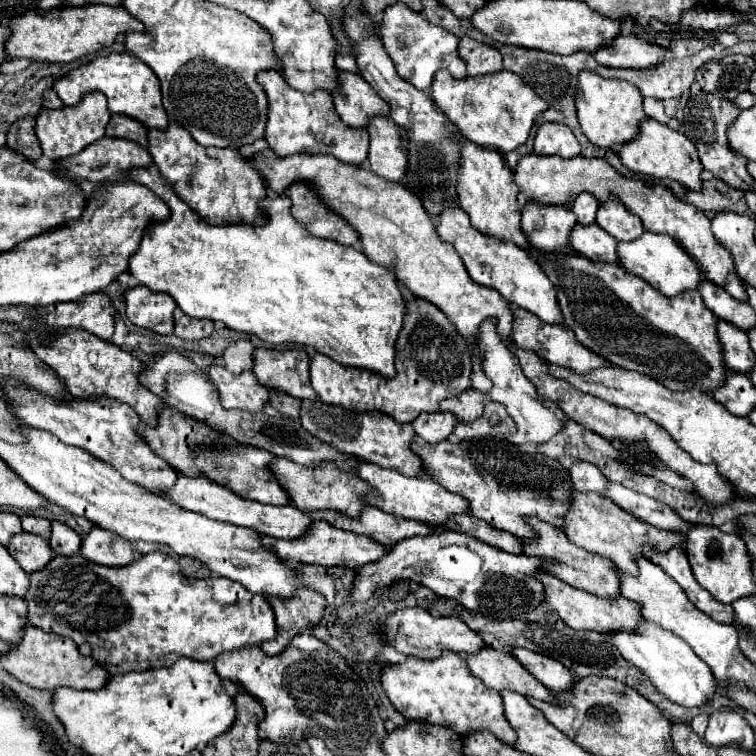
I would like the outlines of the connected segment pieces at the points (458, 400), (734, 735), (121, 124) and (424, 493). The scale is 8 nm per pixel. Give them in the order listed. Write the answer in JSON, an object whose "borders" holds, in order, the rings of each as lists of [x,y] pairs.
{"borders":[[[[467,389],[465,393],[445,399],[441,403],[441,411],[449,411],[449,413],[457,415],[459,421],[479,419],[483,415],[483,407],[485,407],[485,395],[475,389]]],[[[719,709],[709,715],[705,741],[713,747],[739,743],[745,749],[755,749],[755,737],[751,725],[735,709]]],[[[111,115],[111,121],[107,125],[107,135],[133,139],[137,143],[143,143],[143,147],[147,147],[147,127],[135,119],[129,119],[127,115]]],[[[361,459],[361,463],[357,461],[357,475],[377,491],[375,495],[367,495],[365,499],[371,505],[375,505],[387,513],[393,513],[393,515],[399,515],[405,519],[423,521],[429,525],[445,523],[445,519],[451,513],[469,513],[469,503],[461,495],[445,491],[445,487],[441,487],[431,477],[405,477],[405,475],[399,475],[399,471],[377,467],[375,463],[369,463],[363,459]]]]}

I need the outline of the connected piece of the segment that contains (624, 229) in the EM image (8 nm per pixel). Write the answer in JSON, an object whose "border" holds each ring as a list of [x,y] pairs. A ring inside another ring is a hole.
{"border":[[[619,199],[601,203],[597,211],[597,225],[603,227],[617,241],[633,241],[645,231],[641,219],[631,215]]]}

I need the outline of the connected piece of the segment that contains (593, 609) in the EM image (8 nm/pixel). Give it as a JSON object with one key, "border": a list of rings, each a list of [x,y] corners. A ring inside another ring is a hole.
{"border":[[[537,573],[535,577],[545,587],[545,603],[551,607],[551,611],[559,613],[559,617],[573,629],[609,633],[609,631],[615,631],[617,627],[625,627],[625,631],[627,631],[629,627],[637,627],[637,619],[643,619],[641,611],[637,611],[637,603],[629,603],[629,599],[623,599],[621,595],[615,599],[603,599],[603,597],[591,595],[587,591],[575,589],[549,573]]]}

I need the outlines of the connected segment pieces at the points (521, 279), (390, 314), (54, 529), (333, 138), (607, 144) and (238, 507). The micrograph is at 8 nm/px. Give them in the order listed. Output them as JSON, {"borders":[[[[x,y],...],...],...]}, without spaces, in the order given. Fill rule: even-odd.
{"borders":[[[[459,207],[443,209],[443,213],[439,215],[437,233],[439,233],[439,237],[443,241],[451,243],[457,249],[459,257],[463,259],[463,265],[465,265],[469,277],[475,283],[499,291],[499,295],[505,301],[515,303],[517,307],[537,315],[545,323],[559,323],[559,325],[563,325],[563,315],[561,315],[561,309],[559,309],[559,303],[557,303],[555,287],[547,279],[543,269],[529,257],[527,251],[523,251],[521,247],[517,247],[513,243],[505,243],[505,241],[493,239],[489,235],[481,235],[469,223],[469,215],[463,209],[459,209]]],[[[131,169],[127,173],[127,179],[131,179],[133,183],[141,183],[145,187],[149,187],[153,193],[157,193],[167,205],[169,205],[169,217],[165,221],[153,221],[145,233],[143,239],[139,243],[139,249],[131,255],[129,259],[129,267],[127,271],[145,287],[149,287],[151,291],[159,291],[159,293],[167,293],[175,299],[175,303],[181,307],[181,311],[189,317],[197,317],[197,319],[211,319],[211,321],[223,321],[229,329],[239,331],[239,333],[253,333],[263,341],[271,341],[275,345],[279,343],[299,343],[299,345],[311,345],[315,347],[315,351],[335,359],[341,365],[349,365],[349,367],[361,367],[361,369],[369,369],[375,373],[381,373],[383,377],[393,377],[395,375],[395,339],[401,331],[403,325],[403,315],[405,315],[405,303],[403,297],[399,293],[397,281],[393,279],[393,275],[389,275],[389,271],[385,271],[385,267],[377,267],[377,263],[369,261],[367,255],[363,251],[357,251],[355,247],[347,247],[341,245],[337,241],[331,239],[323,239],[323,237],[315,237],[311,233],[305,231],[305,227],[291,215],[291,199],[287,195],[273,195],[273,197],[263,197],[259,201],[259,209],[265,213],[265,217],[269,219],[267,225],[209,225],[207,221],[203,221],[193,209],[189,209],[173,191],[173,187],[157,173],[149,171],[149,169]]],[[[51,521],[49,543],[55,555],[75,555],[81,549],[81,537],[61,521]]],[[[265,69],[257,73],[257,83],[261,83],[267,99],[269,99],[269,113],[267,113],[267,127],[265,127],[265,141],[269,149],[279,157],[291,153],[327,153],[335,155],[343,163],[361,165],[367,159],[369,151],[369,135],[367,129],[355,129],[343,125],[341,117],[333,107],[333,99],[327,91],[317,89],[313,93],[293,91],[283,79],[281,73],[275,69]]],[[[591,71],[579,73],[579,93],[575,95],[575,103],[585,137],[593,145],[613,151],[635,139],[635,135],[639,135],[639,123],[647,117],[643,111],[643,97],[635,85],[621,79],[607,79]]],[[[177,471],[177,481],[171,489],[167,489],[163,493],[167,499],[171,499],[175,505],[181,505],[189,511],[201,513],[209,519],[215,521],[225,521],[231,525],[241,525],[241,527],[249,527],[261,535],[269,535],[275,539],[295,539],[307,533],[307,525],[309,519],[305,519],[305,513],[301,513],[297,507],[287,505],[287,507],[277,507],[277,505],[263,505],[251,499],[245,499],[237,493],[233,493],[229,487],[219,485],[217,481],[209,479],[207,475],[185,475]]]]}

